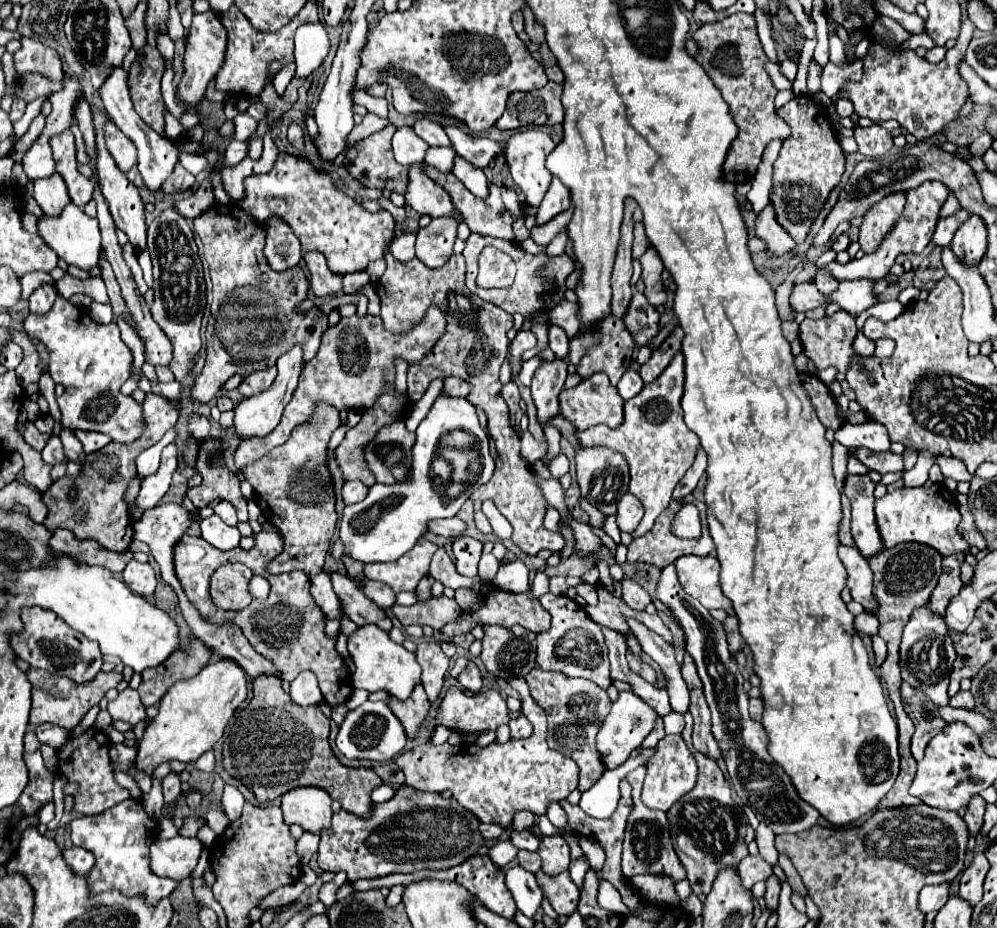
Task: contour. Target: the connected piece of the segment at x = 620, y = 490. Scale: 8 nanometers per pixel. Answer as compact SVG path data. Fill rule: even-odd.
M608 447L580 449L576 451L576 475L582 497L586 497L594 507L598 507L606 515L616 513L616 503L628 491L628 481L630 481L630 471L624 455Z

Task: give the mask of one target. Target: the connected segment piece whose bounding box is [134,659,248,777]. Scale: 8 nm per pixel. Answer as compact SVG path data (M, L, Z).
M230 659L210 661L196 677L172 685L160 699L158 715L148 723L142 741L138 743L134 769L152 777L160 763L194 763L222 737L228 719L246 701L246 687L244 671L240 671Z

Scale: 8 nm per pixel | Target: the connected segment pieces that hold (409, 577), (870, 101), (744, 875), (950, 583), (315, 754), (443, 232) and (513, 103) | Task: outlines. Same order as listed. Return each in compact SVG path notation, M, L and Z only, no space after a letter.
M418 539L416 545L408 553L404 553L398 561L364 565L364 575L366 579L390 585L396 593L414 591L418 581L428 573L436 549L438 545L430 543L428 539Z
M962 19L962 31L960 31L958 43L952 49L948 49L946 57L936 65L928 63L924 57L918 57L916 51L912 51L912 49L906 49L902 45L896 45L896 43L886 45L880 39L872 39L868 53L862 59L862 63L864 63L862 79L860 81L848 81L846 87L838 93L838 99L850 99L854 103L854 111L858 117L868 117L872 121L896 119L900 123L900 127L904 127L908 133L916 135L918 141L925 140L943 130L950 121L959 118L960 107L962 107L964 99L968 97L969 91L966 87L966 81L960 77L958 65L966 57L966 47L968 47L974 31L976 31L976 27L972 25L972 21Z
M746 855L740 861L738 871L746 889L752 889L754 883L766 881L772 875L772 867L768 867L768 863L760 855Z
M954 553L954 555L944 557L944 561L942 561L942 575L930 597L930 607L940 611L940 615L944 615L950 599L956 597L962 589L960 567L964 563L964 557L966 557L966 553Z
M258 675L252 681L254 697L248 703L250 709L250 725L236 725L234 727L234 739L228 741L228 747L222 747L222 765L224 769L238 779L242 785L246 785L258 799L258 803L270 803L278 799L280 795L296 789L296 787L320 787L324 789L334 801L340 803L340 807L352 815L370 817L374 803L370 799L370 793L382 785L382 779L372 769L350 769L338 763L334 757L330 745L328 745L328 733L330 733L330 721L324 717L320 707L296 707L292 703L290 695L282 689L282 683L276 675Z
M434 219L424 229L418 229L416 257L430 269L442 267L450 255L456 239L456 225L452 219Z
M548 81L542 89L534 89L534 91L514 91L508 97L508 105L504 115L498 119L496 127L498 129L518 129L518 127L530 127L530 125L560 125L564 121L564 107L560 103L560 95L562 95L562 85Z

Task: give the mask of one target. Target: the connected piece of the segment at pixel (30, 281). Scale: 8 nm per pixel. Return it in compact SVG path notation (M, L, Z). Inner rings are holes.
M34 271L34 273L26 273L22 277L22 291L24 291L24 299L30 297L32 291L36 291L40 285L52 285L56 288L54 279L50 277L50 273L42 273L42 271Z

